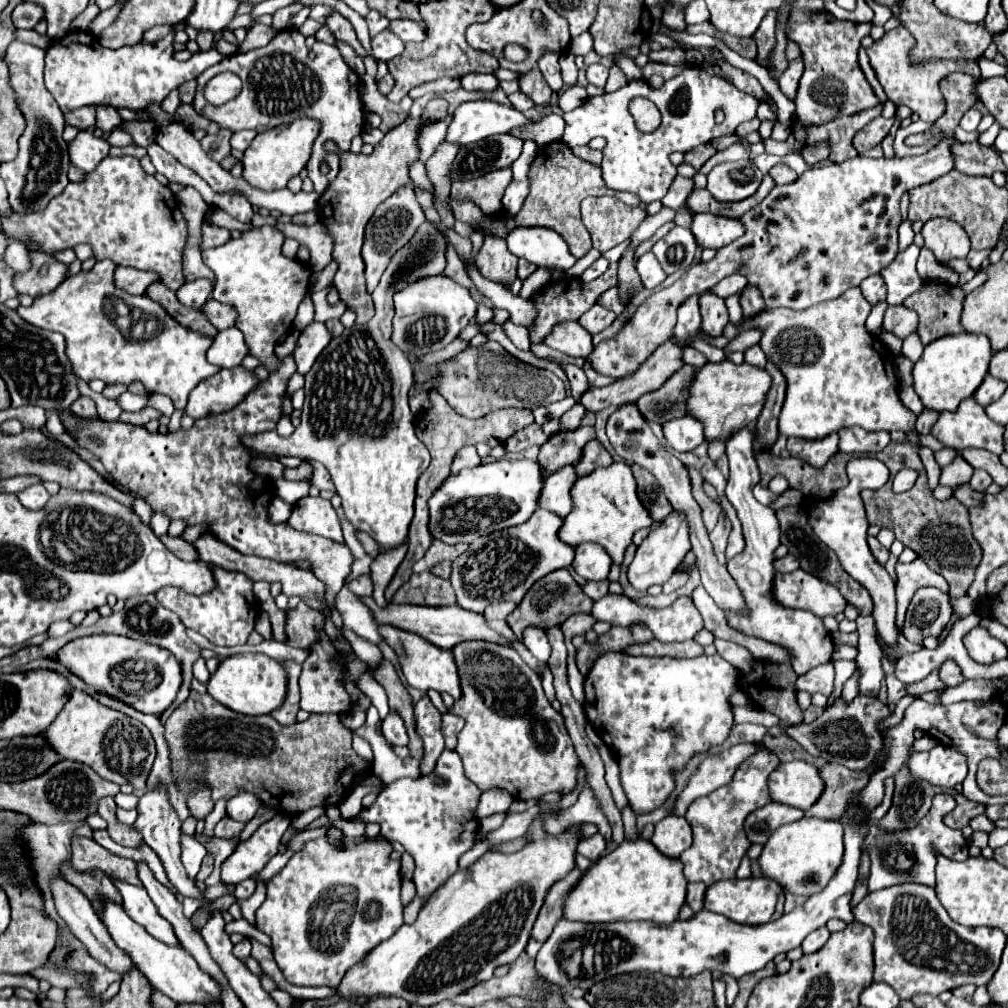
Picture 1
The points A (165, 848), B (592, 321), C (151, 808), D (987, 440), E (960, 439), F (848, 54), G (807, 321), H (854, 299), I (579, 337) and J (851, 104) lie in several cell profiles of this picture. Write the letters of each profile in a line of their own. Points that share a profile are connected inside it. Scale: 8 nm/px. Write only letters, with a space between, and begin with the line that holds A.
A C
B
D E
F J
G H
I

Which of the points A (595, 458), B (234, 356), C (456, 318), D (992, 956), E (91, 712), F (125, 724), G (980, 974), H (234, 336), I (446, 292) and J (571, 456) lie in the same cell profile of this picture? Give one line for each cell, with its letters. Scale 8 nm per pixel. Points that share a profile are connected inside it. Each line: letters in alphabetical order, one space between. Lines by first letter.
A
B H
C I
D G
E F
J

